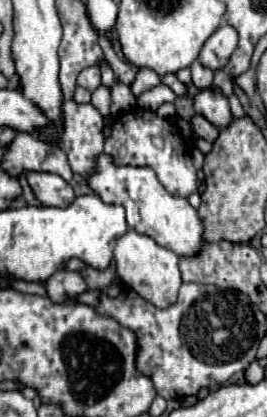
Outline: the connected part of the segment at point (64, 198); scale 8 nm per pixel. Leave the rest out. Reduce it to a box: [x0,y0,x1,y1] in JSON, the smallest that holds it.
[24,172,74,206]

